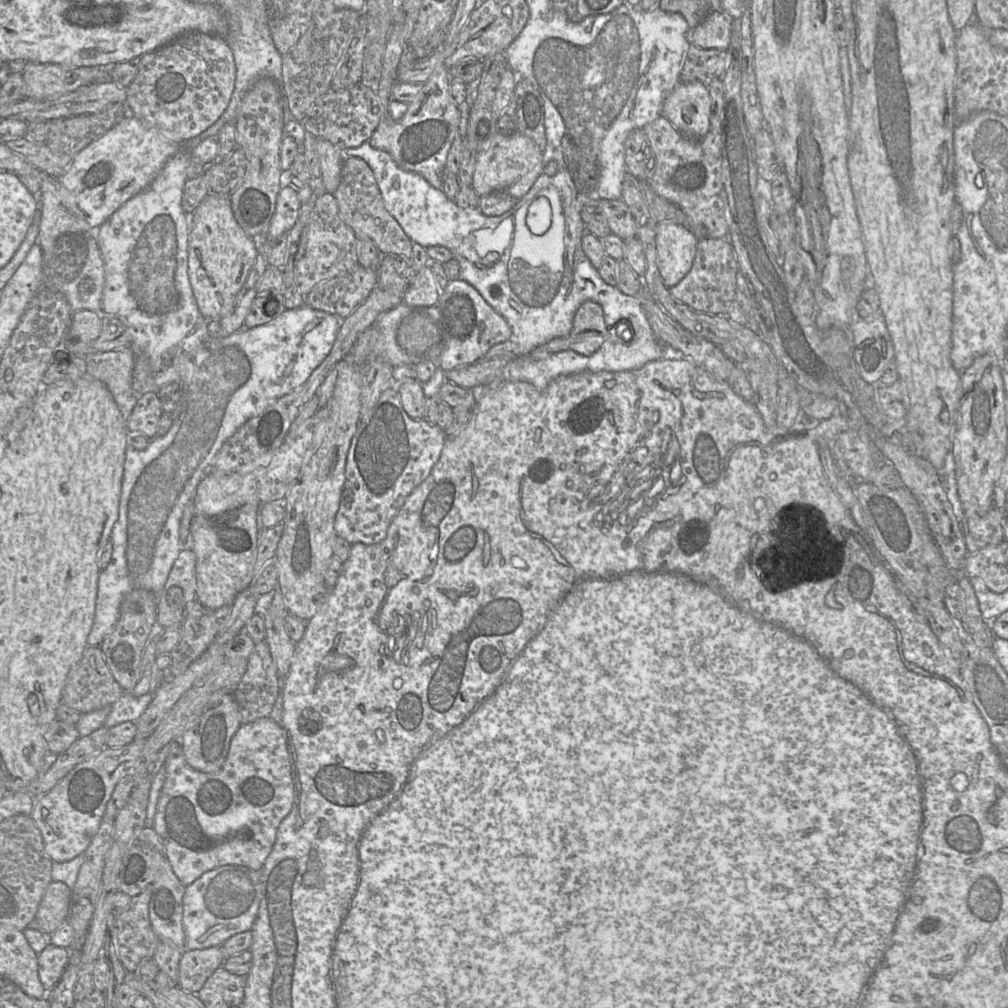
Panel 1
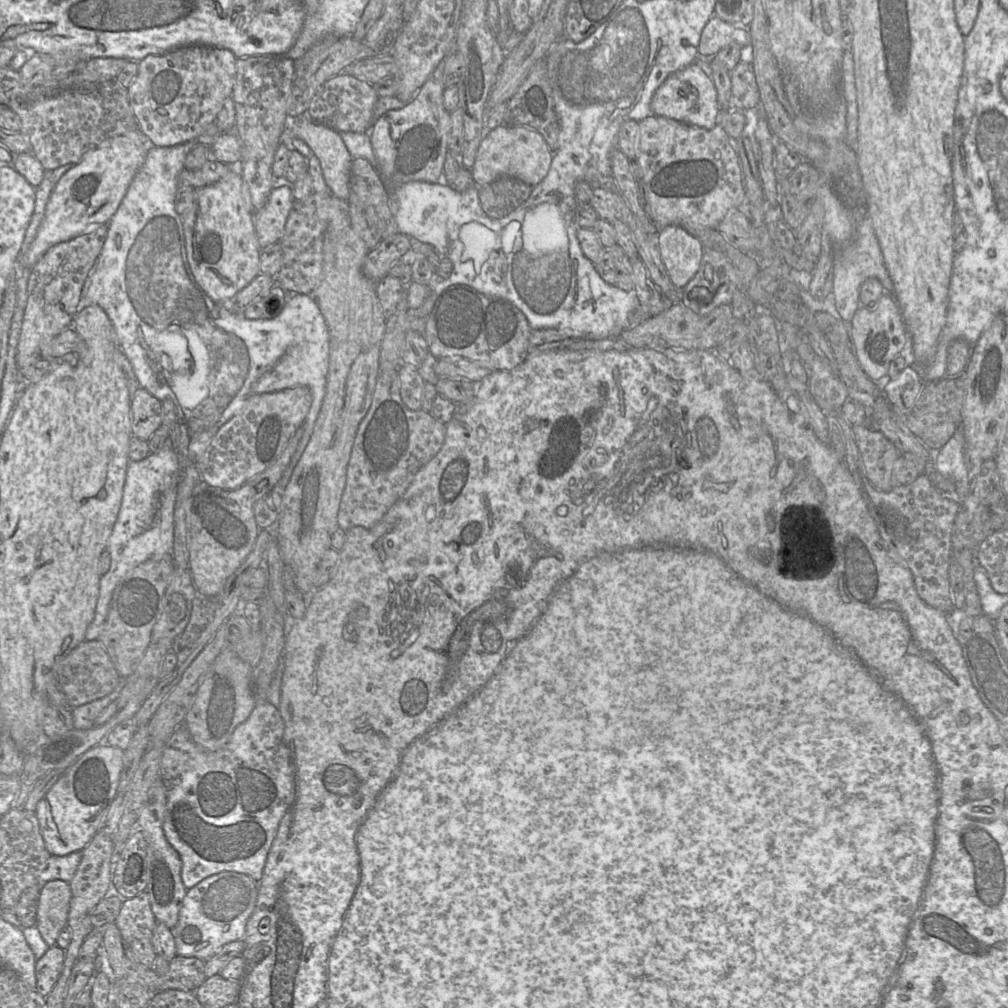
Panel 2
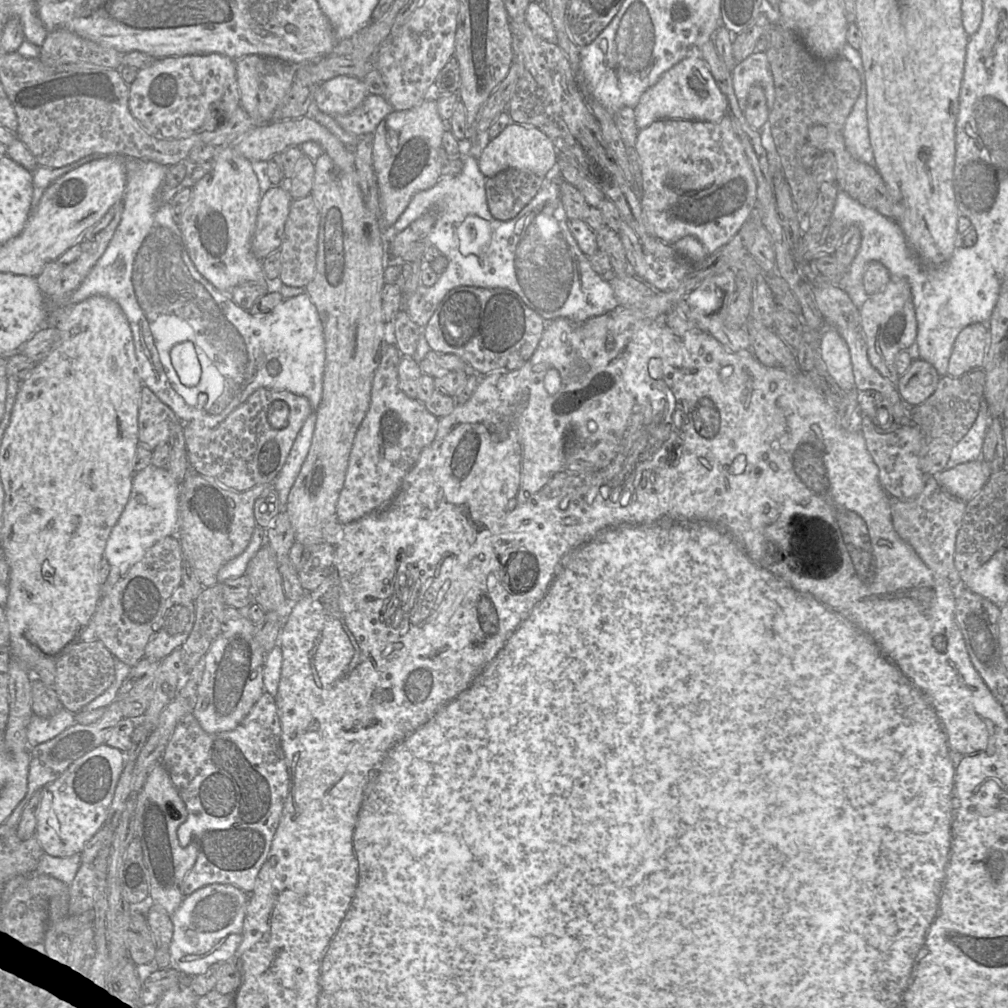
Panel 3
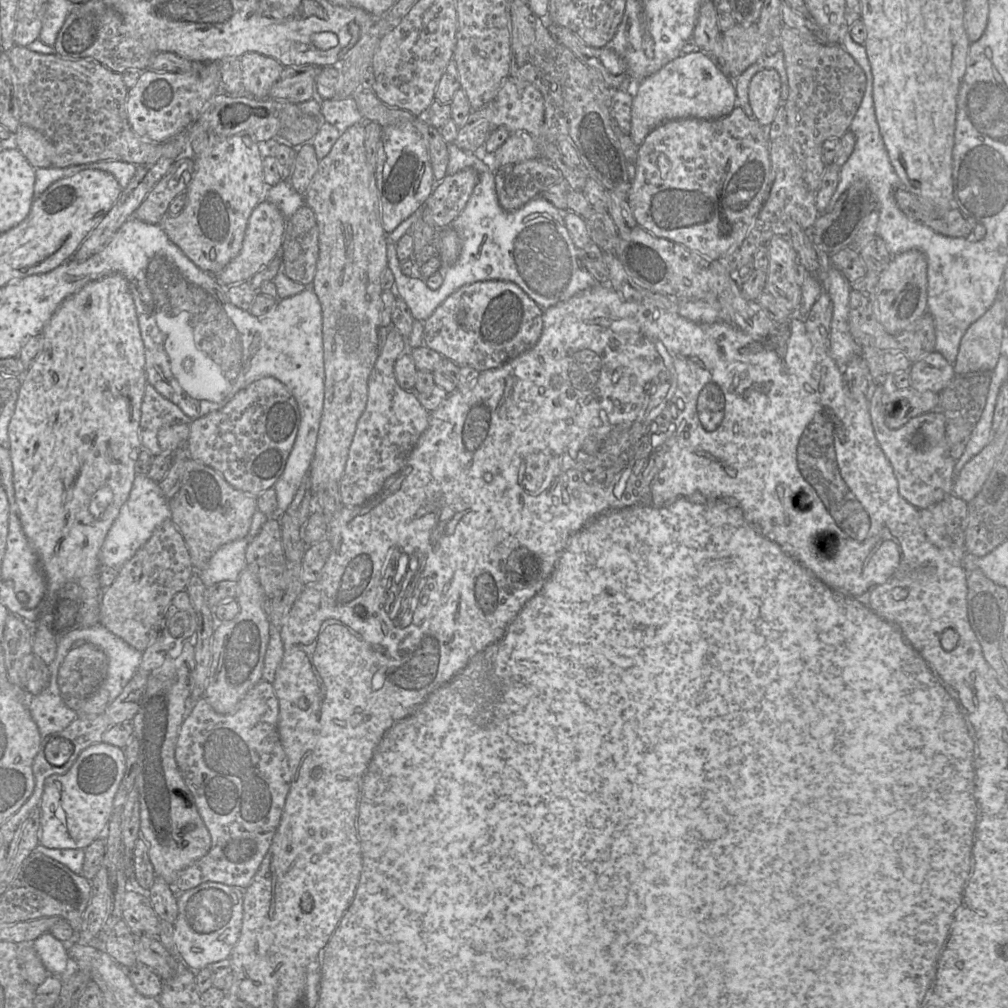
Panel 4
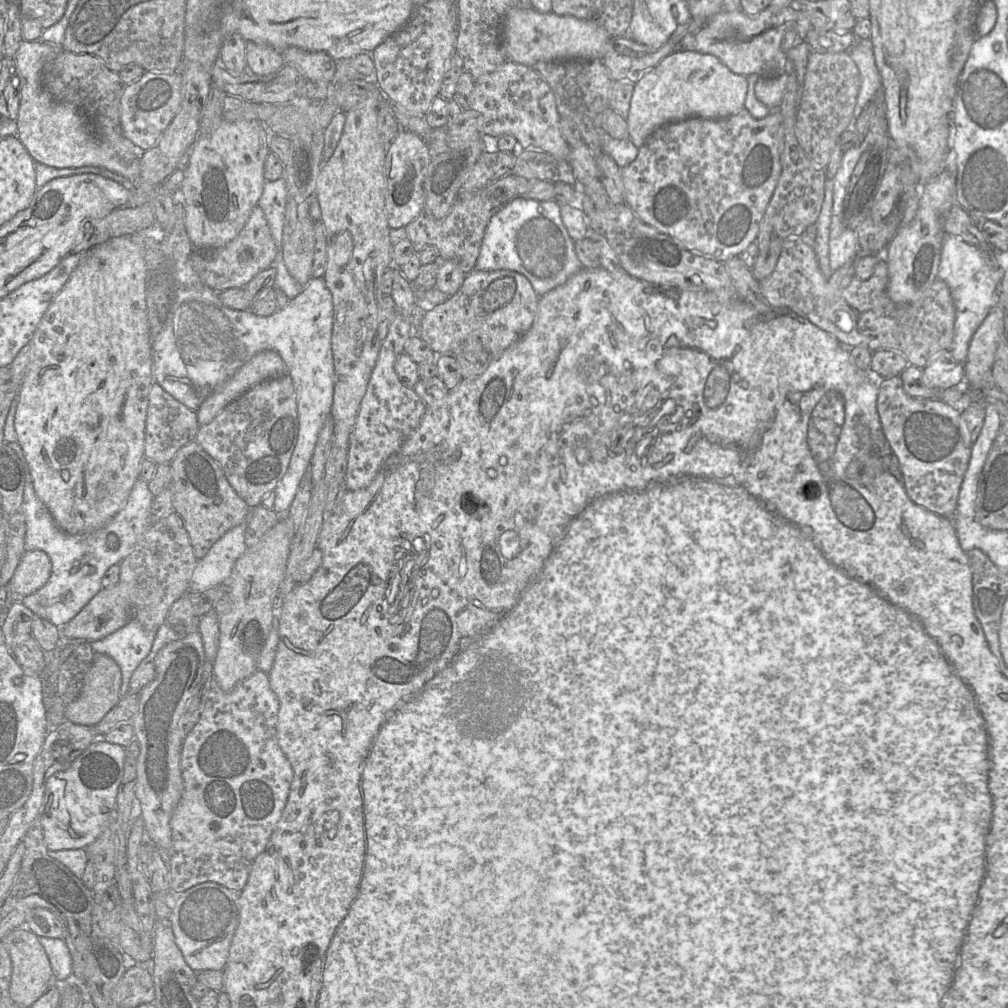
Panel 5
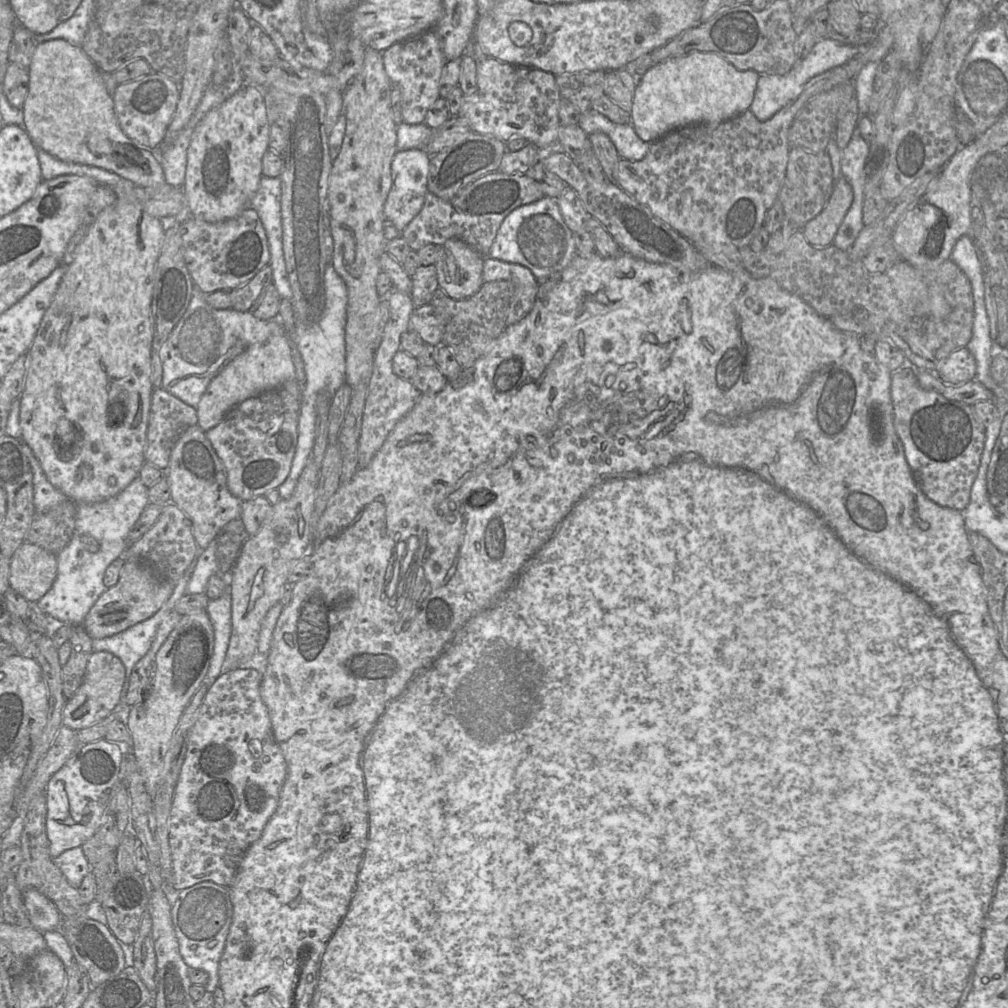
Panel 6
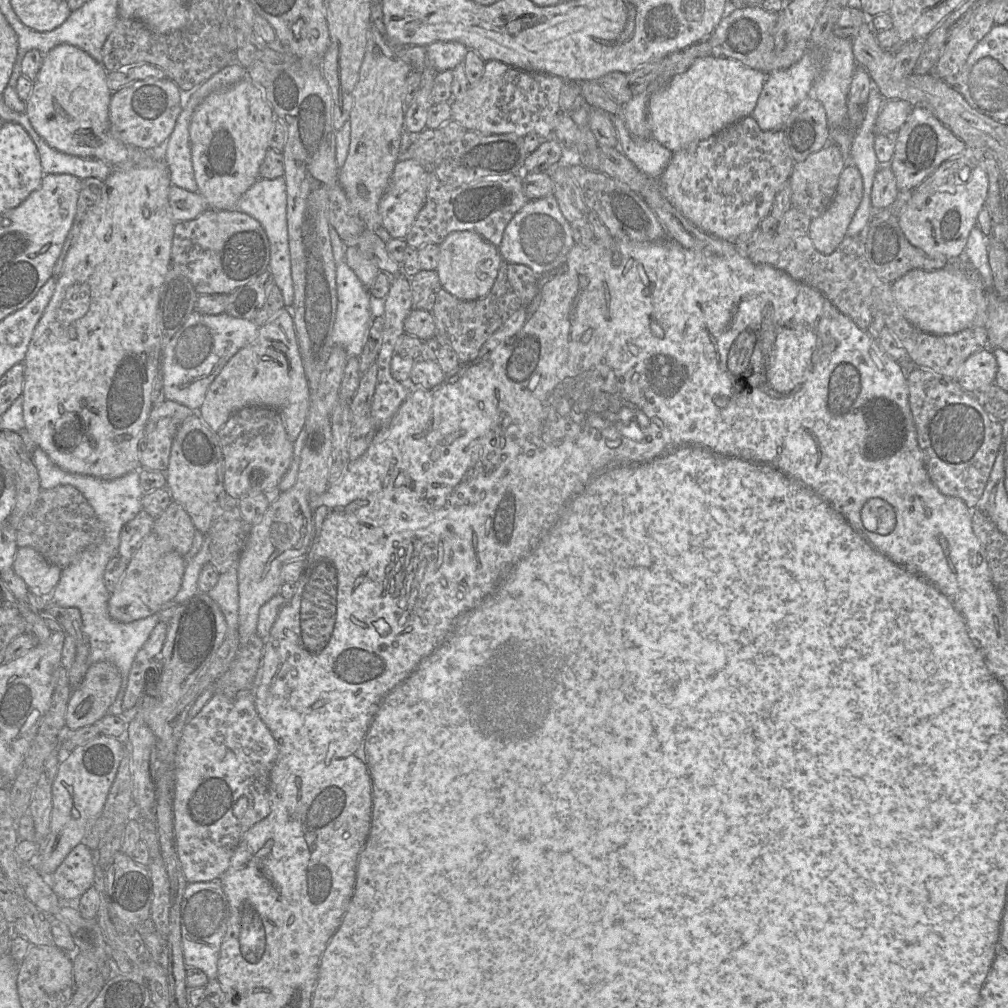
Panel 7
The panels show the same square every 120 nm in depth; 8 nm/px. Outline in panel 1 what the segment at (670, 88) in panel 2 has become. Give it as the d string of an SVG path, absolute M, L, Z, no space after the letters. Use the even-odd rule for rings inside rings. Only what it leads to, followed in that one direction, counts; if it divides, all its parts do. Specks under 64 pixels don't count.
M679 83L665 99L664 115L685 136L701 140L711 129L711 97L707 85Z

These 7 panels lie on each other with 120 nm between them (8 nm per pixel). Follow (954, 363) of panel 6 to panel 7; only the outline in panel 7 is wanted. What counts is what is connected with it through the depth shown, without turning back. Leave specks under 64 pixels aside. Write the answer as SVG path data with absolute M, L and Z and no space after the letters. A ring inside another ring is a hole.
M991 348L970 355L959 368L955 380L967 392L977 392L994 383L997 360Z

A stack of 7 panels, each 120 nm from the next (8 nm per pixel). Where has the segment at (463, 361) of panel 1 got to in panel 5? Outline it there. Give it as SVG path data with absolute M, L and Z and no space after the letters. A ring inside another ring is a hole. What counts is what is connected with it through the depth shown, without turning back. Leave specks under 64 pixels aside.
M472 269L454 295L444 303L426 311L417 334L436 355L456 355L457 348L463 341L468 337L476 336L493 358L515 344L530 330L536 318L538 304L539 295L524 275L512 270ZM508 276L516 281L514 296L496 311L486 312L483 309L484 291L497 279Z

